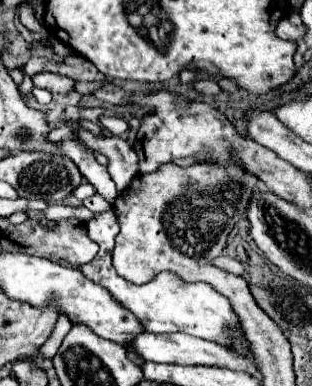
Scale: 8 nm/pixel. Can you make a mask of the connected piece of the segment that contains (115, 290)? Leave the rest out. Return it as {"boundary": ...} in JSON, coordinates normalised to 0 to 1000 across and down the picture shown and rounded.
{"boundary":[[[365,534],[327,554],[301,554],[301,565],[282,570],[276,601],[282,601],[288,622],[301,622],[321,637],[321,648],[295,679],[282,679],[276,689],[250,689],[250,699],[282,725],[333,741],[378,777],[378,788],[391,788],[404,803],[417,803],[442,824],[442,834],[455,834],[468,860],[494,860],[494,865],[590,860],[609,870],[699,886],[712,896],[750,896],[756,907],[782,907],[776,886],[744,876],[744,865],[763,845],[763,819],[750,813],[731,772],[699,762],[673,736],[660,736],[660,731],[590,736],[545,705],[519,705],[487,731],[455,736],[455,741],[423,736],[423,731],[397,725],[391,715],[378,715],[372,699],[359,694],[359,642],[365,642],[365,617],[378,606],[378,596],[385,596],[385,580],[378,580]]]}

